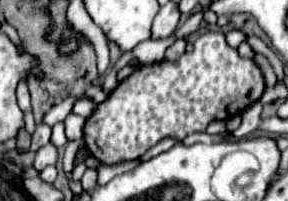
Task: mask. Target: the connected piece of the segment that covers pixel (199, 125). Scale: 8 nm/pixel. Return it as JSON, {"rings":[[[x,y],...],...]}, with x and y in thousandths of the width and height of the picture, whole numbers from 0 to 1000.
{"rings":[[[712,159],[698,169],[663,259],[642,259],[608,308],[538,308],[517,328],[483,328],[441,398],[413,408],[413,428],[351,507],[330,557],[295,607],[295,716],[351,816],[406,816],[427,796],[490,786],[524,726],[538,726],[566,687],[635,697],[663,667],[712,657],[719,617],[740,597],[788,597],[823,557],[844,557],[865,517],[899,498],[913,468],[920,398],[906,348],[872,289],[837,289],[816,239],[781,209],[774,159]]]}

